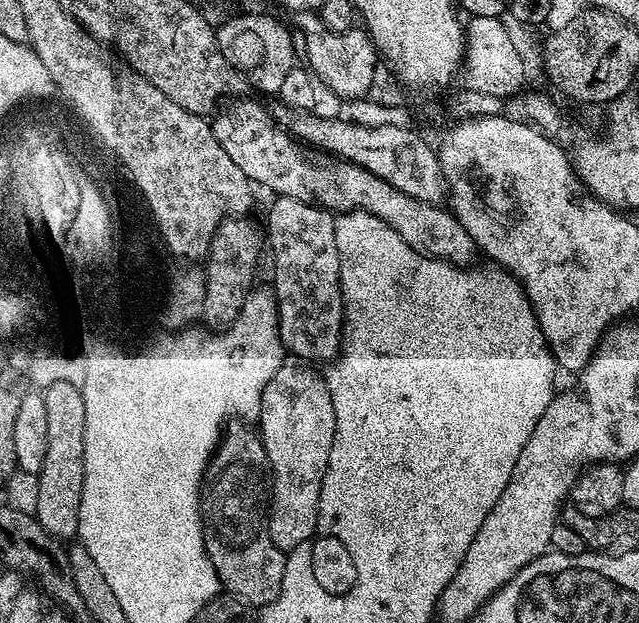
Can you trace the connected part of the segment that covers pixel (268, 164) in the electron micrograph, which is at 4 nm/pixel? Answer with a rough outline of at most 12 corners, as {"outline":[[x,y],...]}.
{"outline":[[259,103],[211,125],[250,183],[330,212],[367,212],[415,252],[478,257],[442,205],[306,148]]}

